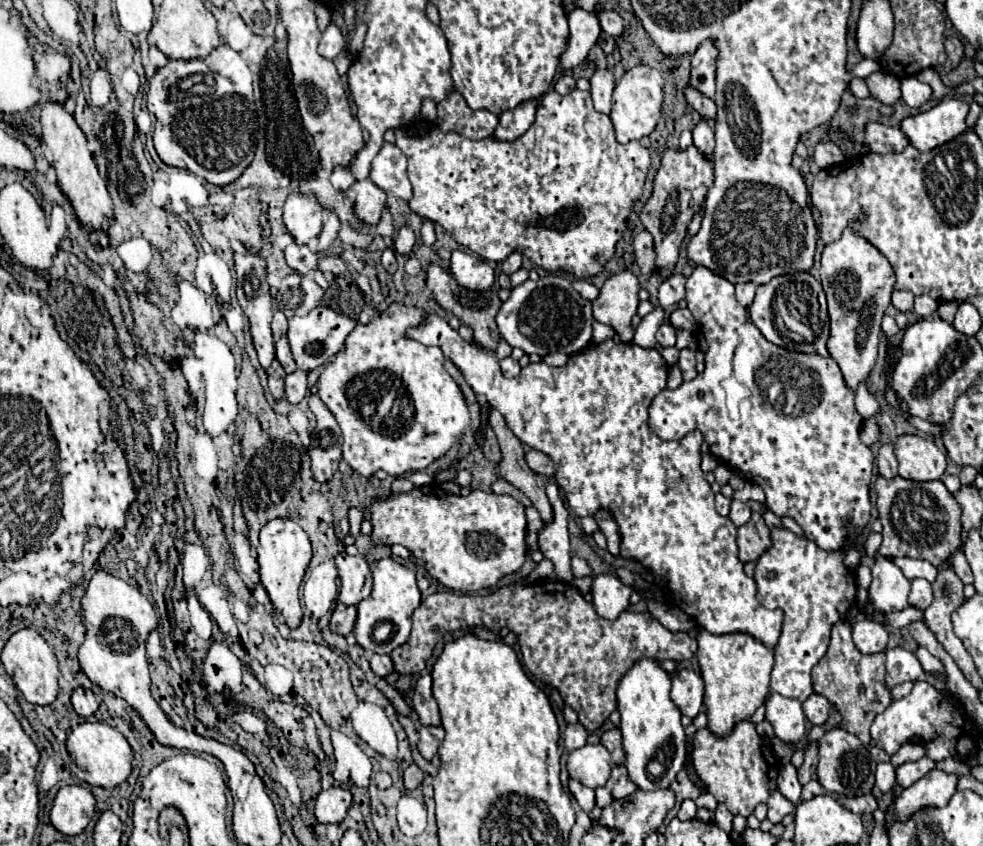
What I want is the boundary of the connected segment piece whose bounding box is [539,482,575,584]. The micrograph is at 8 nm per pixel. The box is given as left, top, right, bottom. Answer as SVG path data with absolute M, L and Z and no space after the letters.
M555 482L547 484L547 498L553 504L553 522L547 524L539 532L539 550L547 560L553 562L555 574L561 582L571 584L573 582L573 572L571 572L571 546L569 546L569 530L567 530L567 520L569 512L559 496L559 488Z

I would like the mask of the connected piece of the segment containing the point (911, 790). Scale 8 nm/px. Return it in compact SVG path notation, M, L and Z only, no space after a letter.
M939 768L925 774L921 780L905 788L893 798L893 812L895 820L905 822L909 816L913 816L921 808L943 808L955 794L957 776L947 774Z

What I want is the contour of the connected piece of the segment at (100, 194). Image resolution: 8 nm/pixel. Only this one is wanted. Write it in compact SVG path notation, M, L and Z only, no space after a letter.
M47 102L41 108L41 132L43 132L43 142L51 154L53 168L57 172L57 184L61 192L69 198L77 220L87 226L89 230L109 230L109 222L113 218L113 202L109 198L107 186L103 178L97 172L95 160L87 148L87 138L77 126L75 118L65 112L65 108L57 102Z

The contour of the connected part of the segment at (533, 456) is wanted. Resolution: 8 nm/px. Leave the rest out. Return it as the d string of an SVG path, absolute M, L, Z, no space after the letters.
M527 448L525 462L527 462L527 466L535 474L541 474L541 476L547 476L547 478L551 478L555 474L555 466L551 464L551 460L547 460L547 456L543 456L543 452L537 452L533 448Z

